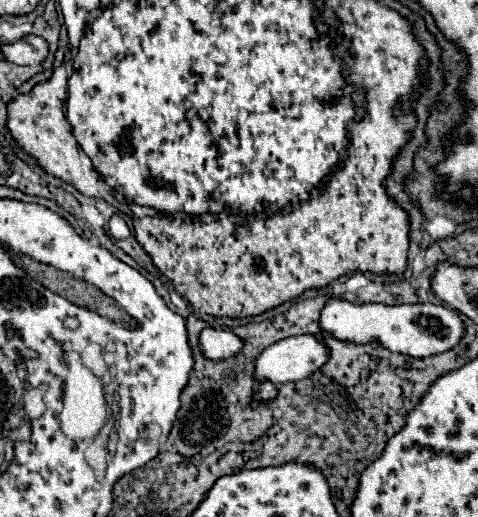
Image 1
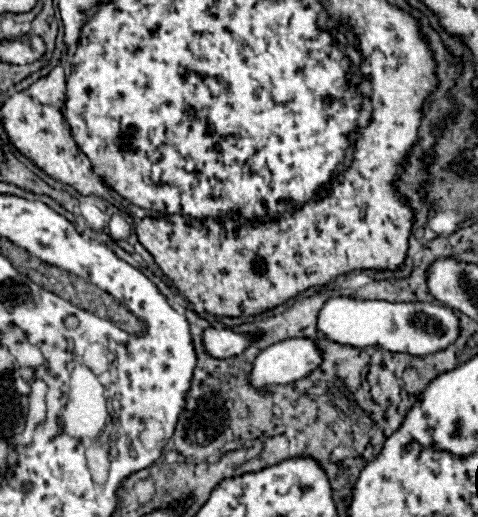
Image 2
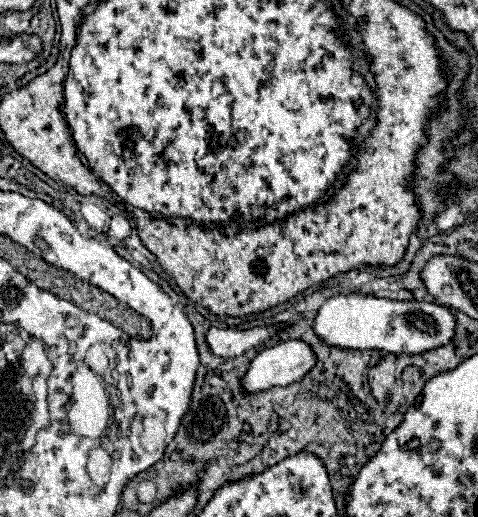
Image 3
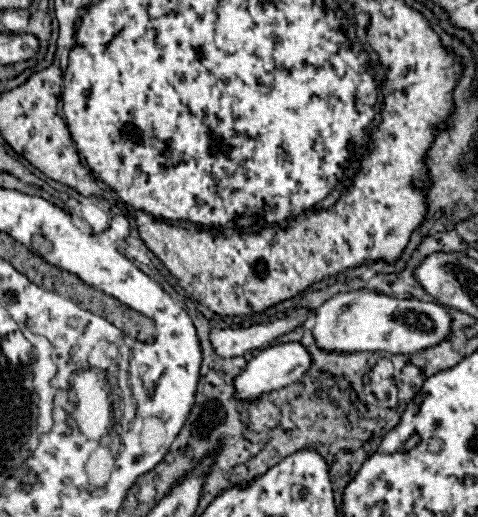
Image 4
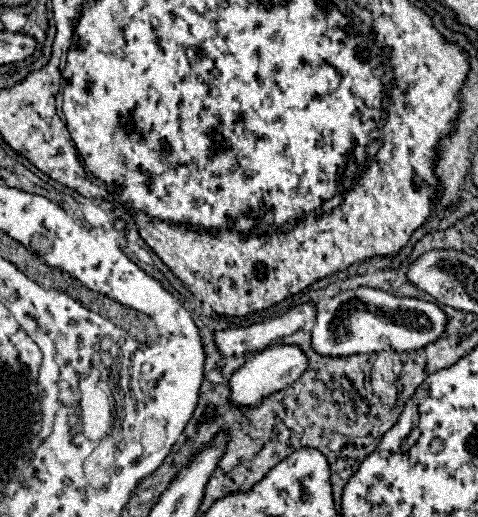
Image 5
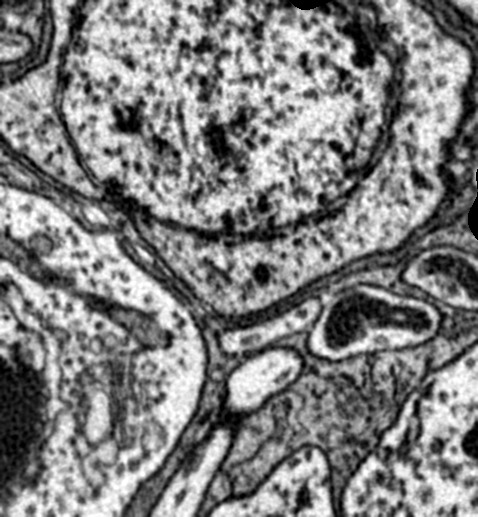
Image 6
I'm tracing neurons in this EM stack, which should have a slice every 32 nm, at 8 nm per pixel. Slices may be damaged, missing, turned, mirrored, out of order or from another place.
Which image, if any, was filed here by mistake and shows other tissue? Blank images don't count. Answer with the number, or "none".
none

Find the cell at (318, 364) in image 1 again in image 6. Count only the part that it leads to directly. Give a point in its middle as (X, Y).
(270, 372)

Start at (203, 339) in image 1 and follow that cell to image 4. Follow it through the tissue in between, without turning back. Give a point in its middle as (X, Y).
(231, 342)

